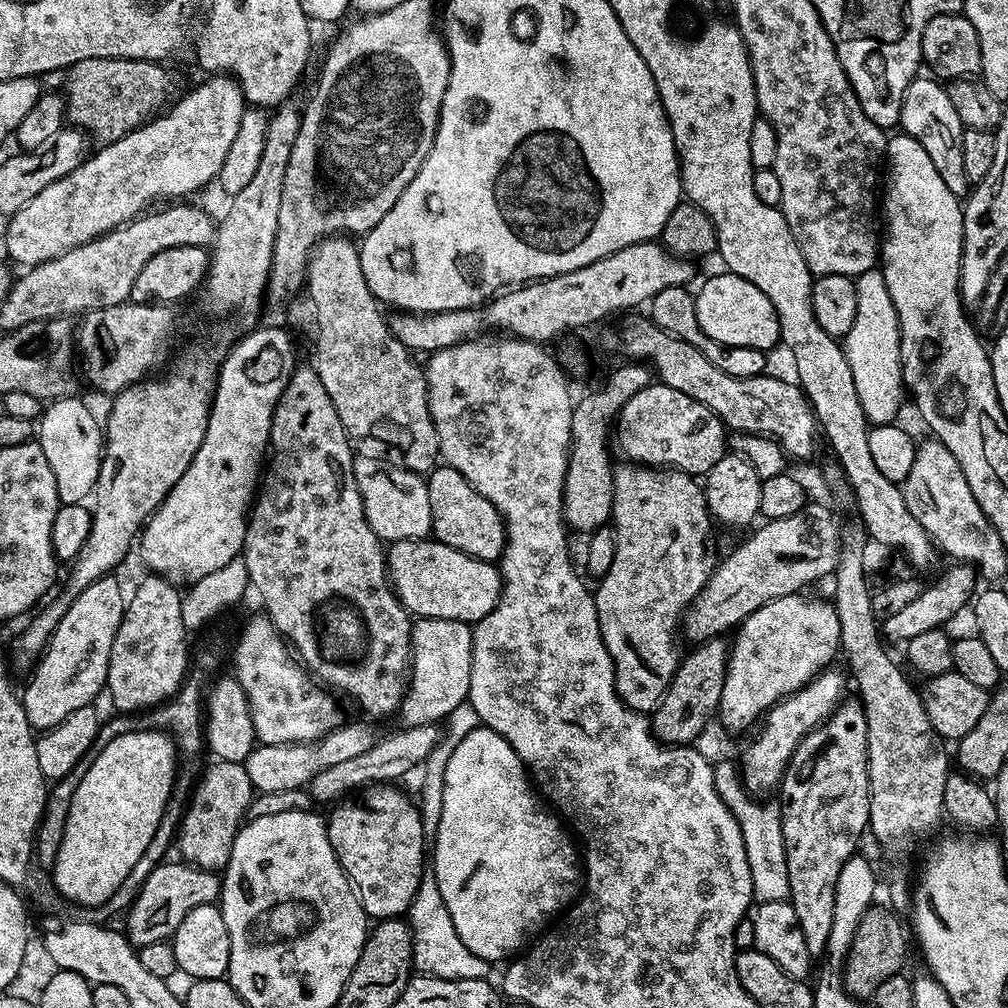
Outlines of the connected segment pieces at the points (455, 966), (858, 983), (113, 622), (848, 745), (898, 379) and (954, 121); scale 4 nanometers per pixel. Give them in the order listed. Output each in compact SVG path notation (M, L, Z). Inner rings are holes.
M426 872L419 883L418 894L408 911L408 921L412 928L413 967L423 975L432 975L447 980L481 980L489 974L489 961L478 958L466 949L466 944L458 938L458 932L445 906L436 877Z
M873 906L866 910L866 914L862 914L858 922L858 930L854 934L854 942L849 946L848 957L844 960L844 985L848 993L857 998L875 997L878 986L882 986L886 978L901 975L905 971L904 963L908 960L908 940L910 944L905 921L903 924L900 921L903 919L891 907L883 907Z
M109 574L98 578L90 586L86 586L86 590L82 590L82 594L78 594L73 600L72 605L66 610L66 614L62 614L62 618L58 622L58 626L52 631L52 636L48 640L44 651L40 653L34 667L31 669L30 675L32 677L28 680L28 685L25 686L24 692L22 688L22 699L24 702L24 709L26 710L26 718L30 722L30 726L34 730L43 730L46 728L53 728L58 726L58 722L65 720L70 714L74 714L74 710L82 710L89 707L93 703L99 692L105 691L108 682L108 667L110 666L110 646L114 646L114 638L118 634L120 624L124 621L124 610L126 607L126 592L120 589L120 584L115 580L115 575Z
M859 699L841 701L831 718L804 736L795 748L783 778L778 785L778 803L782 822L783 846L786 848L786 866L790 879L789 903L794 906L806 941L806 948L813 958L820 958L827 951L834 918L834 893L842 866L857 851L857 844L867 831L870 814L868 776L869 735L866 718Z
M873 270L855 277L858 294L858 314L850 334L842 337L846 362L850 362L850 374L854 374L854 387L858 390L858 402L866 414L869 425L891 424L900 412L900 403L906 400L902 362L900 361L900 327L890 290L886 290L883 271Z
M920 74L910 82L910 86L906 86L899 127L903 135L914 138L922 145L922 150L930 154L930 159L934 161L934 166L942 182L946 182L950 194L957 198L967 197L970 185L962 163L962 138L965 127L958 118L958 110L954 110L954 102L950 102L947 87L939 79L928 74Z

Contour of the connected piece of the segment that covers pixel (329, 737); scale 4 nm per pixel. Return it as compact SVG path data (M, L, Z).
M368 720L344 723L334 731L327 732L317 742L306 744L257 745L245 760L245 768L255 791L277 793L278 790L292 790L307 785L321 770L336 766L347 759L360 757L370 750L378 739L378 733Z

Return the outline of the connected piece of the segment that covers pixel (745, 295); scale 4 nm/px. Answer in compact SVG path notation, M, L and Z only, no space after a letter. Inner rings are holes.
M721 271L721 276L712 276L700 292L695 293L698 326L706 330L714 342L726 346L754 346L771 350L780 344L780 323L778 314L774 314L774 306L770 306L770 298L754 286L754 282L746 282L746 278L738 278L732 272Z

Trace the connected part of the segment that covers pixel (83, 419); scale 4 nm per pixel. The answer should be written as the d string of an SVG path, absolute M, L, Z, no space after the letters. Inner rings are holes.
M75 395L51 401L38 421L38 443L46 462L50 462L50 470L54 470L54 486L58 486L61 504L83 504L95 493L104 457L105 429L80 399Z

